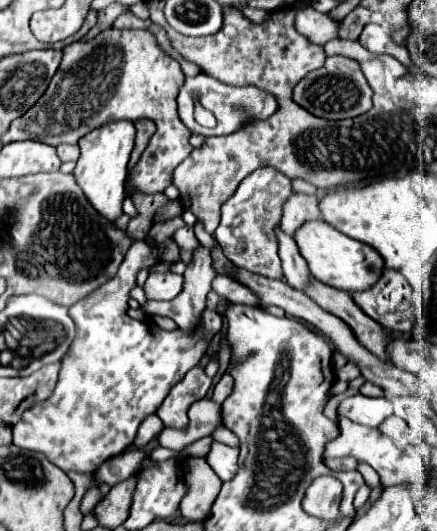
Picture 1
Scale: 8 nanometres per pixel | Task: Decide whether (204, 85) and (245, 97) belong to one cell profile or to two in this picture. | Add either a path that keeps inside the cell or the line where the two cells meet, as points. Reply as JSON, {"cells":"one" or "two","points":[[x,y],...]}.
{"cells":"one","points":[[245,96]]}

